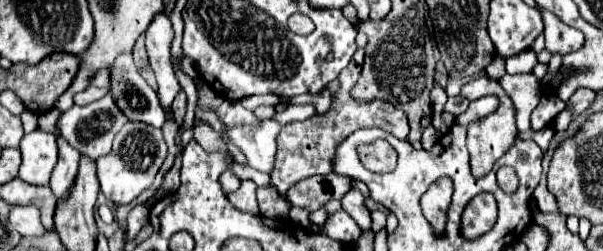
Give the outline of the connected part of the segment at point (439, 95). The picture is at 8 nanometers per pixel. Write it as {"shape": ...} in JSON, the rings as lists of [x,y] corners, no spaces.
{"shape":[[[435,82],[435,88],[431,90],[431,102],[433,102],[433,114],[441,116],[443,114],[443,106],[447,102],[447,94],[445,94],[443,86],[437,84],[437,82]]]}

